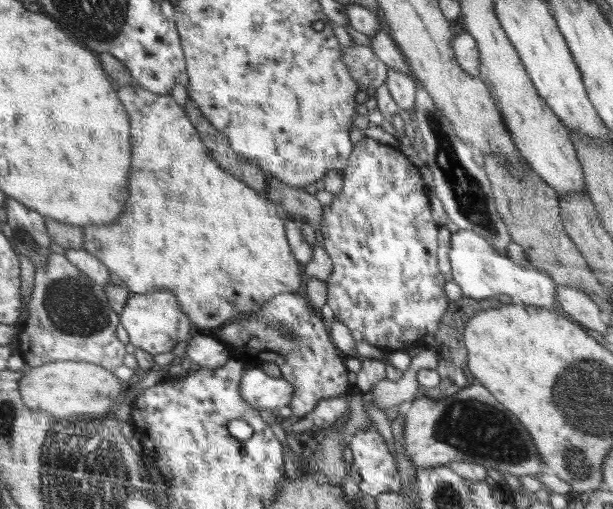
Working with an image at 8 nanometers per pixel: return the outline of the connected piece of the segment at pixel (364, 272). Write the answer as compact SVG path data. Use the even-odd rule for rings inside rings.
M360 135L356 149L349 158L349 164L342 172L343 186L338 194L334 194L330 205L323 208L321 231L323 234L324 248L328 256L334 263L332 274L327 282L327 300L326 302L332 308L336 320L342 321L349 329L352 338L356 342L368 342L383 351L389 353L400 351L400 348L410 348L416 340L420 340L426 334L436 333L440 328L441 318L445 316L449 308L449 298L444 296L444 278L438 272L438 258L436 258L436 248L438 248L438 226L430 210L430 185L424 183L419 167L408 162L404 154L398 152L398 148L390 147L384 143L378 142L373 138Z

